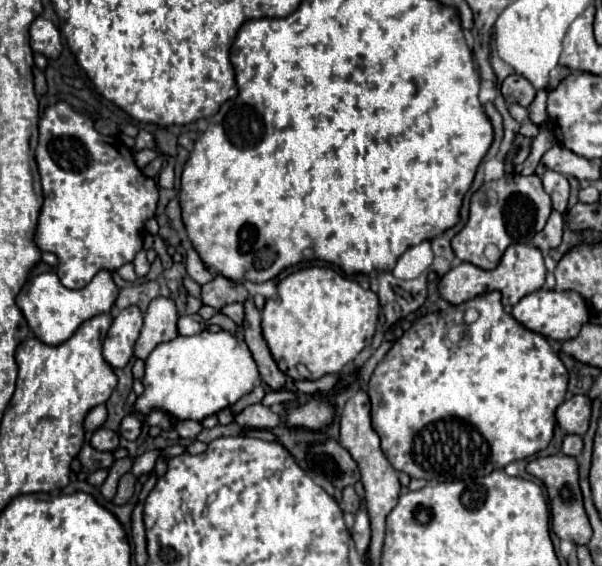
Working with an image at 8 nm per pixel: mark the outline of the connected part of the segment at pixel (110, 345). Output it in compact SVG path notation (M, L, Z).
M126 307L112 321L104 341L104 359L112 369L122 369L132 357L134 343L142 329L142 313L138 307Z

